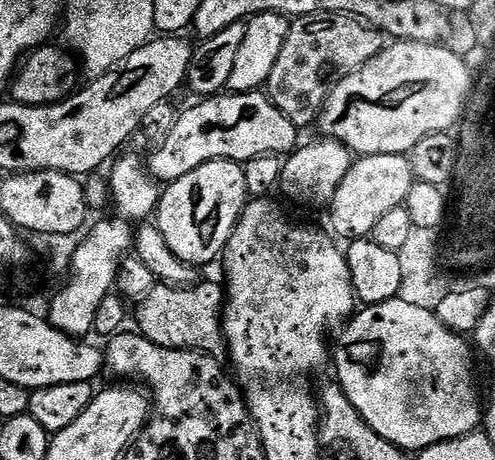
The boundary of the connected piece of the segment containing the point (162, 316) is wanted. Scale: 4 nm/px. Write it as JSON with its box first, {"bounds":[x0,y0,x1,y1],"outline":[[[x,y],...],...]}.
{"bounds":[135,281,225,358],"outline":[[[203,281],[193,285],[176,287],[156,284],[138,302],[135,317],[139,320],[138,332],[170,349],[195,349],[199,353],[208,353],[210,357],[222,358],[225,353],[223,340],[223,307],[225,289],[215,281]]]}

